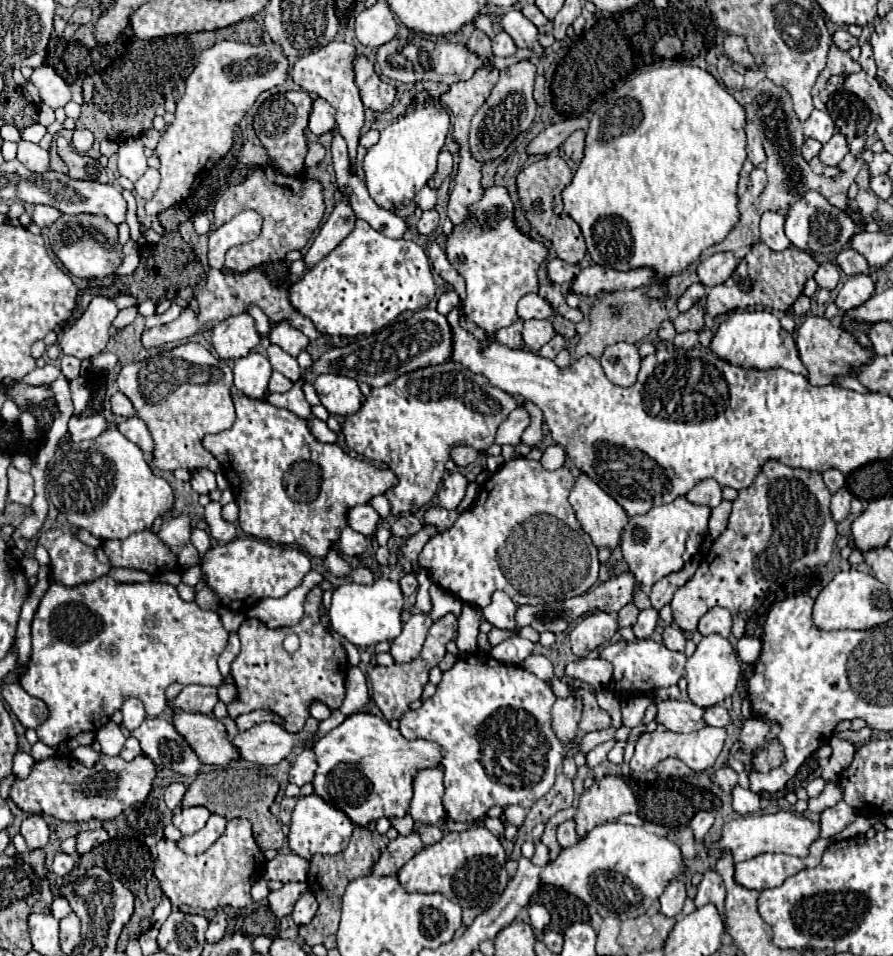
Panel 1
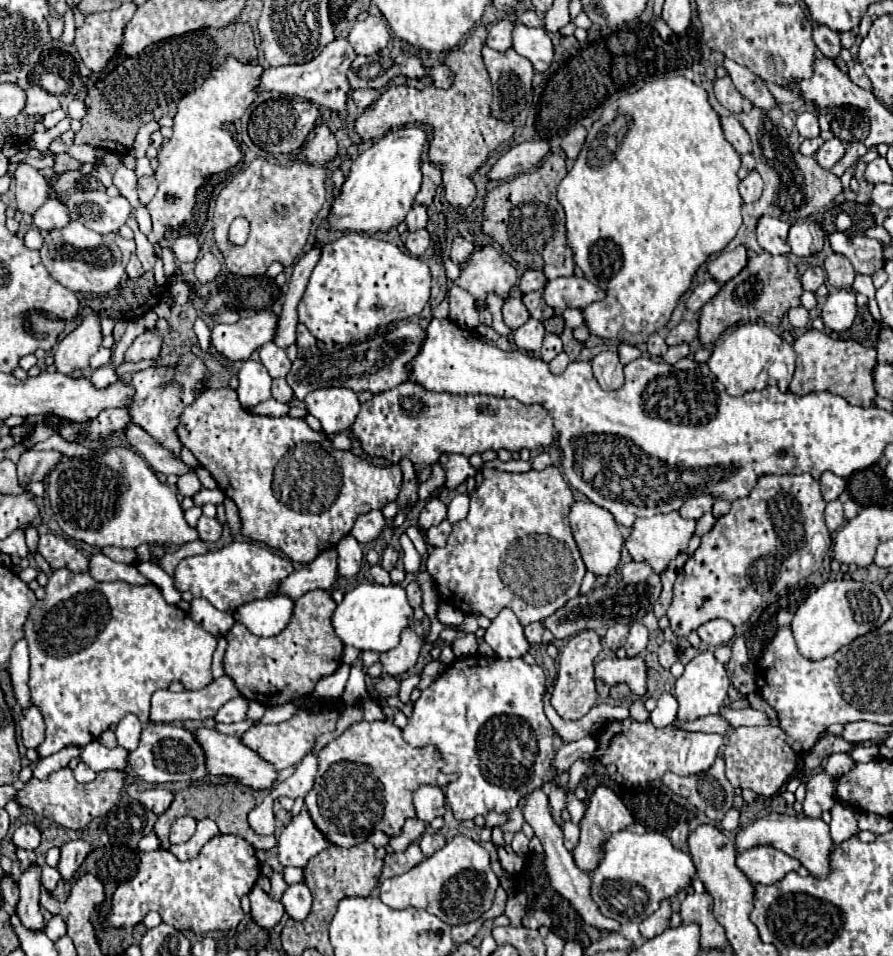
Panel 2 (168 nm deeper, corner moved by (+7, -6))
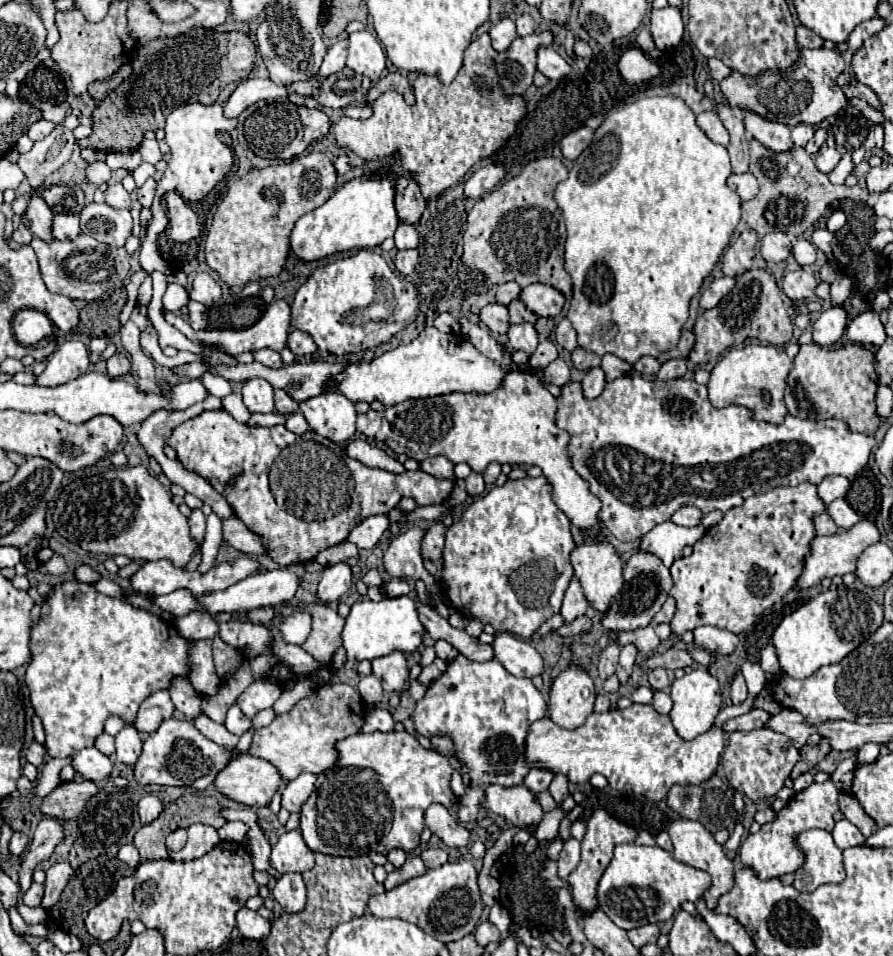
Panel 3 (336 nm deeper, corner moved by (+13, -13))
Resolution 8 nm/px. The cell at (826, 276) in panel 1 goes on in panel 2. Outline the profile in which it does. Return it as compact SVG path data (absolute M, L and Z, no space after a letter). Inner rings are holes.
M811 266L811 268L801 276L801 282L803 282L803 290L815 292L815 290L825 282L825 270L823 270L821 266Z

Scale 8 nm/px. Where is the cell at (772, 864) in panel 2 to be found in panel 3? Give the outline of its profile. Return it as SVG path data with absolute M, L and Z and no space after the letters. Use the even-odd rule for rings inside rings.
M833 781L811 783L801 793L795 793L789 799L789 803L781 811L775 813L773 823L761 825L759 833L749 835L743 841L743 845L739 849L741 865L753 867L761 879L773 879L773 877L781 877L783 873L795 873L805 863L805 855L795 841L797 835L813 828L831 831L833 825L835 825L833 815L839 811L837 795L839 795L839 789L833 785Z

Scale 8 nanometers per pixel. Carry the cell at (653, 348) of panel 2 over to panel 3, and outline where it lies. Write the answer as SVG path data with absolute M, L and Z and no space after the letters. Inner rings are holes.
M641 357L635 365L633 365L633 369L637 371L637 373L641 373L641 375L645 375L645 377L653 377L657 371L659 371L659 361L655 359L655 357Z

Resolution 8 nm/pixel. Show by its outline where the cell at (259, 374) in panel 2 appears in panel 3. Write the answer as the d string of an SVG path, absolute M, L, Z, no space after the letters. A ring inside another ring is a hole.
M249 379L243 385L243 403L251 413L275 413L273 387L265 379Z

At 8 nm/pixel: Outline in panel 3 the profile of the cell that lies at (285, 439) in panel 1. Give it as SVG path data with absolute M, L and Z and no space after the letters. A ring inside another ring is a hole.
M225 409L219 411L209 411L209 413L201 413L189 421L185 421L183 425L179 425L173 431L173 437L169 437L167 445L171 445L177 451L177 459L181 461L181 465L197 475L201 475L205 481L209 481L225 499L227 503L233 507L235 515L257 535L263 537L263 543L269 551L269 557L273 561L277 561L281 567L289 567L295 565L297 561L311 561L315 559L315 555L327 547L339 545L347 539L347 535L353 531L353 527L357 527L361 523L359 517L351 515L349 509L363 509L363 519L367 519L369 515L387 515L391 509L395 509L399 505L399 501L403 497L413 497L415 503L419 507L423 505L435 505L435 503L443 503L445 499L449 499L455 483L451 479L437 479L433 475L423 473L421 469L417 471L405 471L405 473L389 473L383 469L371 469L361 465L357 459L351 459L345 451L345 447L329 441L327 437L317 435L315 431L307 431L303 433L303 437L291 433L289 429L285 429L285 425L275 425L275 427L249 427L243 423L237 423ZM291 443L301 445L301 469L305 469L305 499L303 493L299 495L299 503L291 509L295 511L285 511L277 505L275 497L269 491L269 471L271 465L275 461L275 457L289 447ZM237 475L237 483L235 487L227 485L227 481Z

